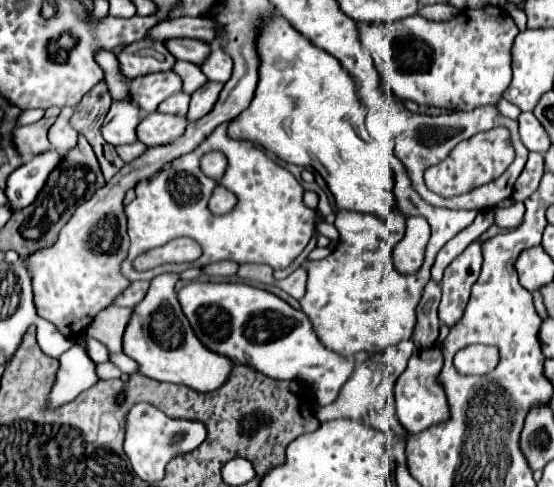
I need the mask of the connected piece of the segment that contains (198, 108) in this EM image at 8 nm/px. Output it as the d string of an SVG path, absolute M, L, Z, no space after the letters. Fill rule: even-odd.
M206 82L204 88L198 88L194 94L192 94L192 100L190 100L190 110L186 114L186 118L190 122L202 118L208 114L208 110L212 110L218 94L220 94L220 88L222 84L216 84L216 82Z

